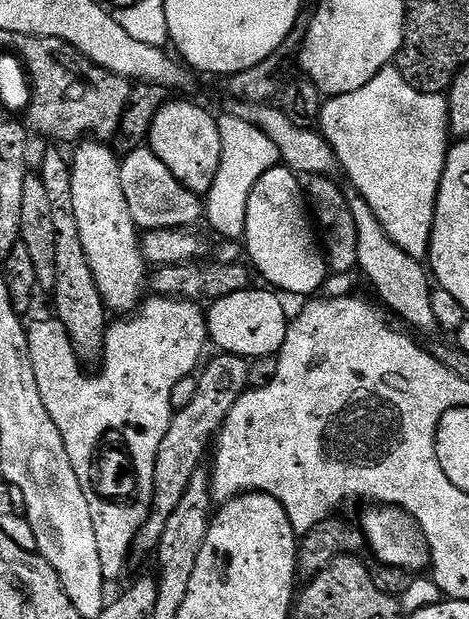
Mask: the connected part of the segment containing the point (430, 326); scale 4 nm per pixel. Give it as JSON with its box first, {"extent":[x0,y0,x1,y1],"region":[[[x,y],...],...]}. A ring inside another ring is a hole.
{"extent":[349,193,436,331],"region":[[[356,193],[350,195],[349,208],[353,212],[353,221],[357,223],[358,269],[363,270],[364,276],[371,281],[372,288],[379,293],[378,301],[388,311],[391,309],[397,317],[404,318],[412,326],[412,328],[410,327],[412,331],[434,331],[436,325],[431,299],[433,278],[428,267],[420,259],[401,252],[401,248],[397,248],[397,244],[393,244],[393,240],[389,240],[385,228],[381,228],[381,224],[377,220],[377,216],[373,216],[373,208],[369,208],[369,204],[361,195]]]}

